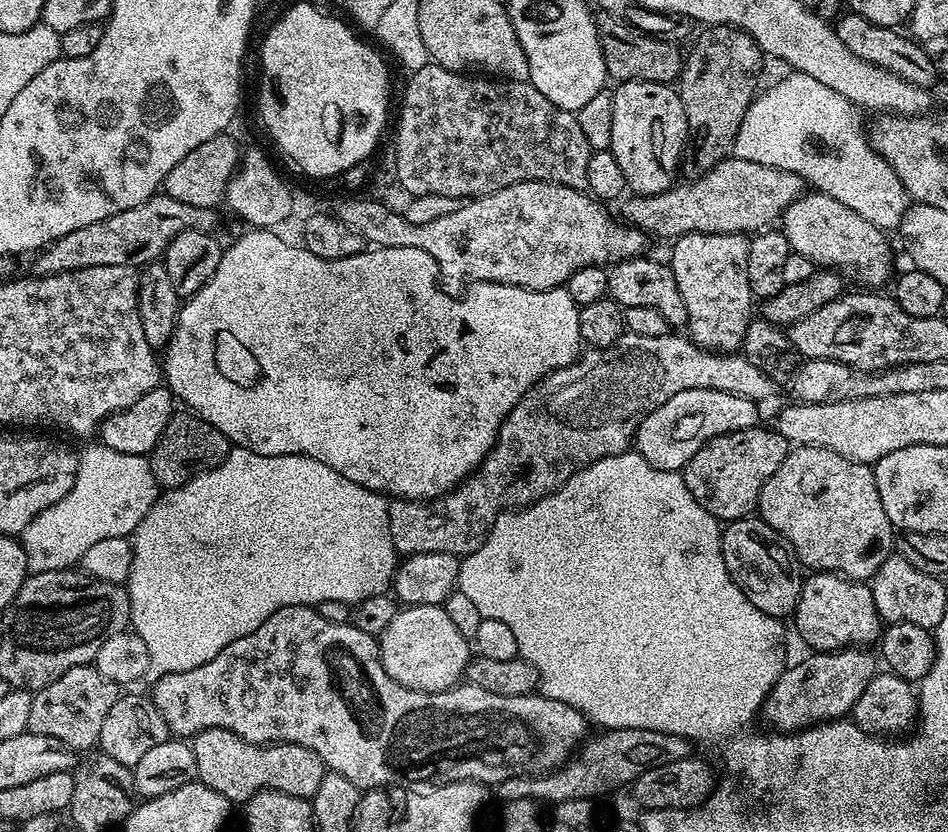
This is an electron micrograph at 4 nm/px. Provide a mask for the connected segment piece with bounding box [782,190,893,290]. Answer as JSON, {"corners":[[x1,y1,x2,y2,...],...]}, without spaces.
{"corners":[[815,190,805,191,804,195,799,198,784,211,782,217,782,231,788,240,788,247,798,254,806,254,806,258,810,258,818,266,831,266,836,270,845,270,844,268,853,268,856,271,857,285,863,286,868,290,883,289,883,284,887,282,893,275,892,272,892,248,888,245,885,233,870,222,866,222,866,218,862,218,862,214,854,214,854,210,850,210,850,206,842,206,842,202,838,202,834,198,830,198,824,192]]}

